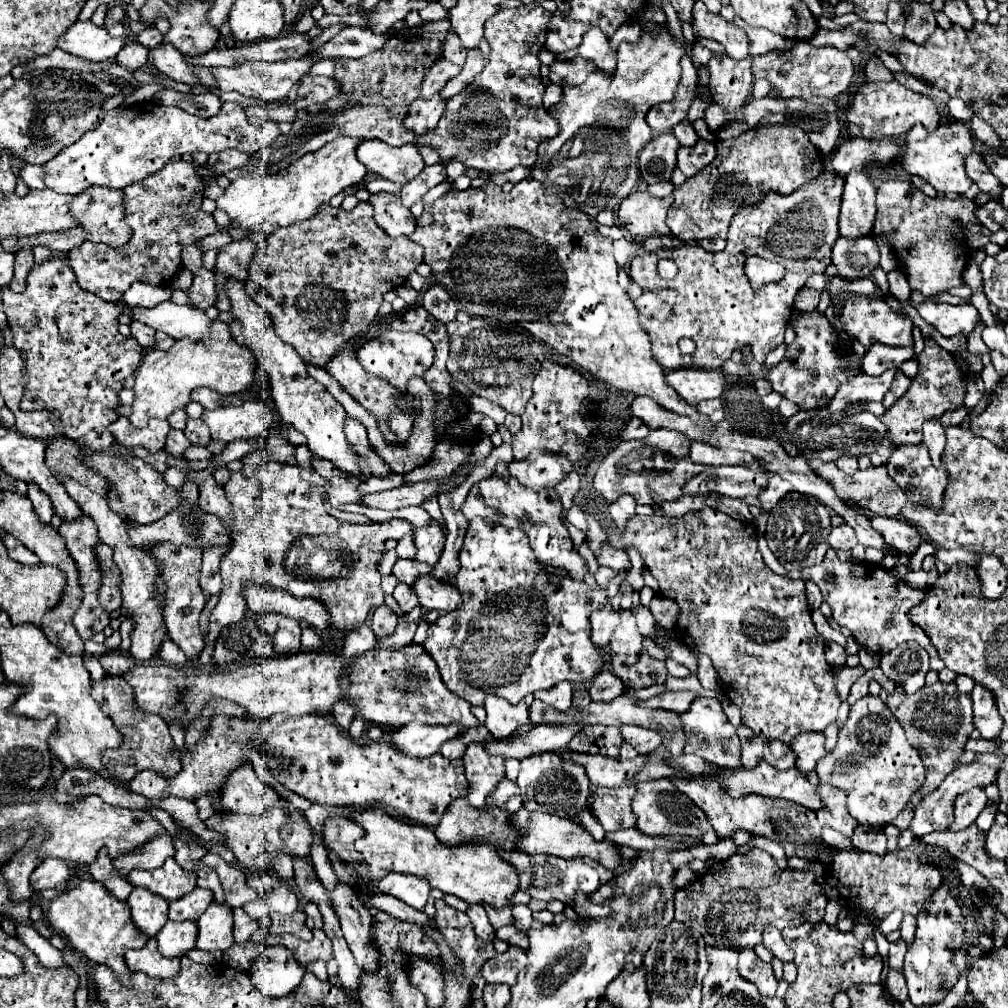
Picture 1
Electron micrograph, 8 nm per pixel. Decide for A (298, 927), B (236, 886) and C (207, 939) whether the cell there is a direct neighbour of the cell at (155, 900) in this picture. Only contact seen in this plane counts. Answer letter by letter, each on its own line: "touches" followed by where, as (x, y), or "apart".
A: apart
B: apart
C: apart

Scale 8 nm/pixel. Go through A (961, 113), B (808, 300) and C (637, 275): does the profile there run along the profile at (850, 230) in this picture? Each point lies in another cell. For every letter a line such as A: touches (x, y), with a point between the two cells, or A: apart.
A: apart
B: apart
C: touches (839, 209)

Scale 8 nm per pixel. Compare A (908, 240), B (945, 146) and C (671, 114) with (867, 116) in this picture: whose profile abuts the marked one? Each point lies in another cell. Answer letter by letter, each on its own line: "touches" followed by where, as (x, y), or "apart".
A: apart
B: touches (921, 124)
C: apart

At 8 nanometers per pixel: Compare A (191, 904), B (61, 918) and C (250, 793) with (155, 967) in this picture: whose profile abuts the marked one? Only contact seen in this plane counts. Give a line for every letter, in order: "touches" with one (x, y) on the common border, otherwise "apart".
A: apart
B: touches (132, 949)
C: apart

